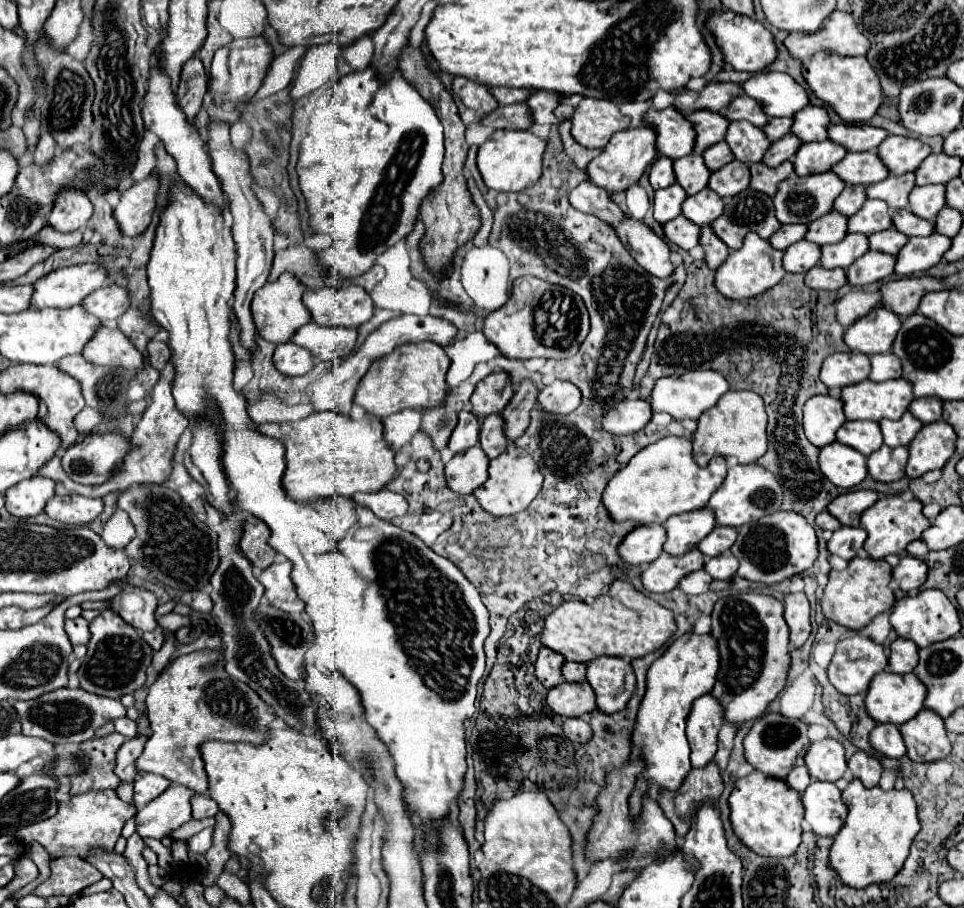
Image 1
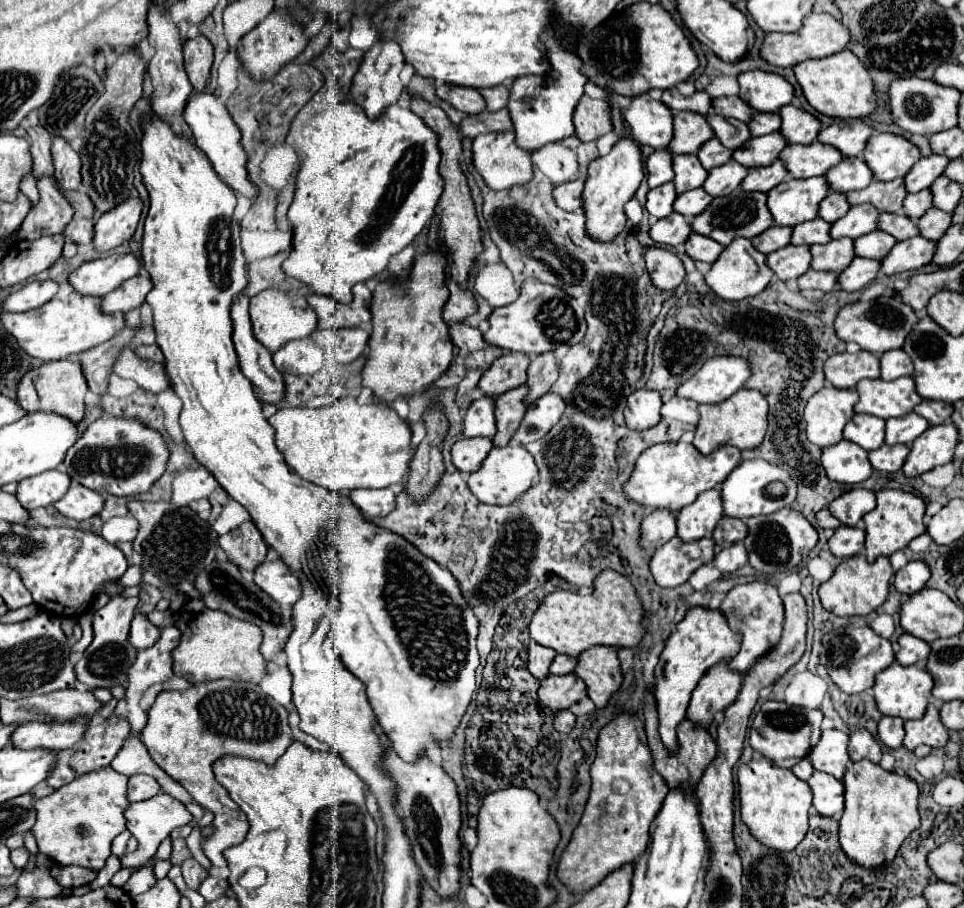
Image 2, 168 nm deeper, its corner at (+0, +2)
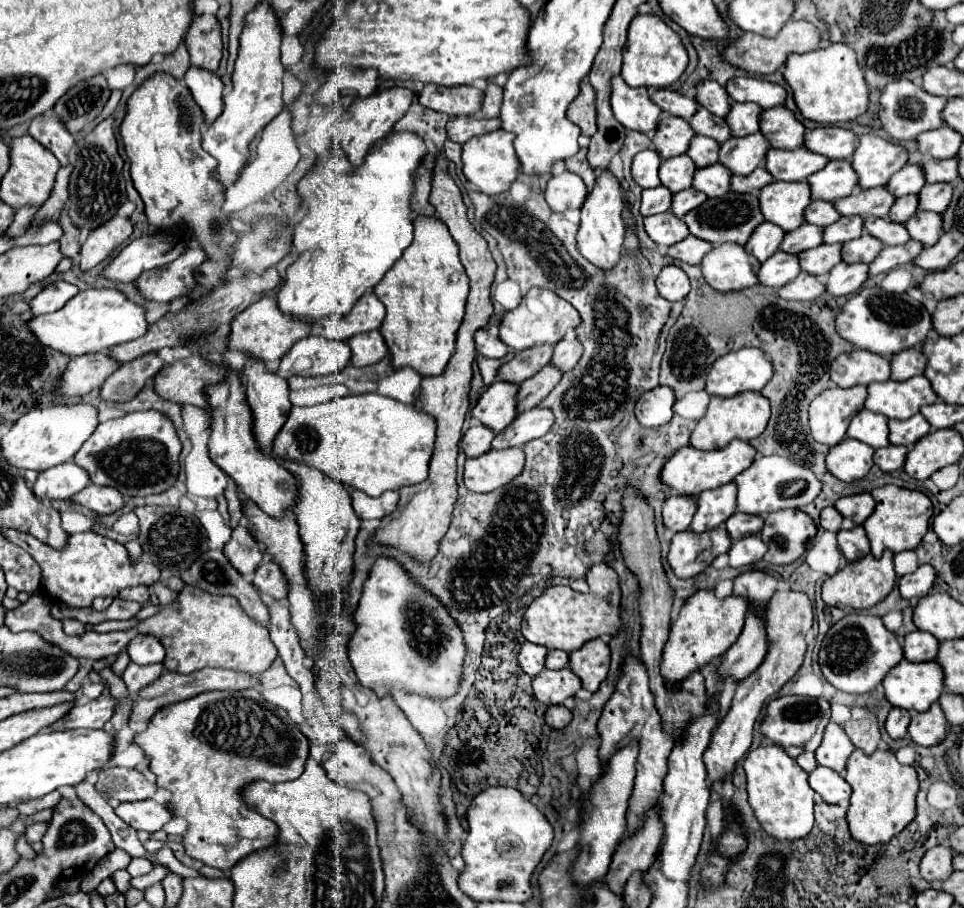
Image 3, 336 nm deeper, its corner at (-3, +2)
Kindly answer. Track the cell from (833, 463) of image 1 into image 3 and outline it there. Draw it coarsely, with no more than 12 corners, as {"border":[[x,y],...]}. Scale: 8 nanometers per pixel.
{"border":[[846,437],[830,449],[828,471],[840,481],[864,479],[874,449]]}

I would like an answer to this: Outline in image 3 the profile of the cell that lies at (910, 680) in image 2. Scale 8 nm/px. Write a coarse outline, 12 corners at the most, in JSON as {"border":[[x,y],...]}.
{"border":[[902,659],[882,685],[890,705],[928,711],[944,691],[936,661]]}

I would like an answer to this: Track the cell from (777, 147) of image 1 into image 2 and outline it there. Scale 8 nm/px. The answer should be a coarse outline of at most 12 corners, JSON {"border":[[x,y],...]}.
{"border":[[777,133],[751,137],[731,157],[743,167],[771,165],[785,147]]}

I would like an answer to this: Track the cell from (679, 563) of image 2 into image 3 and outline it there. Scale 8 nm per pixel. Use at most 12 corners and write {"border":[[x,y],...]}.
{"border":[[724,525],[672,537],[666,561],[678,579],[700,575],[732,541]]}

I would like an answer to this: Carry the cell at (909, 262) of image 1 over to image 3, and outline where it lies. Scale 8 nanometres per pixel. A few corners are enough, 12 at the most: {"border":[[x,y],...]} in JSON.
{"border":[[920,241],[886,247],[870,263],[870,277],[912,263]]}

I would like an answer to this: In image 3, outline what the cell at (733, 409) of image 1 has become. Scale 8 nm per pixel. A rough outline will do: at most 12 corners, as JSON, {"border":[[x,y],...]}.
{"border":[[760,393],[712,397],[692,431],[700,451],[764,433],[770,403]]}

